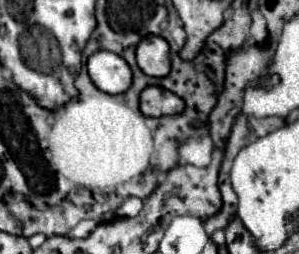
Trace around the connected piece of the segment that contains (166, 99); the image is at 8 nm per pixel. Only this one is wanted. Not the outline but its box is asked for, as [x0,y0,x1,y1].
[140,87,184,117]

